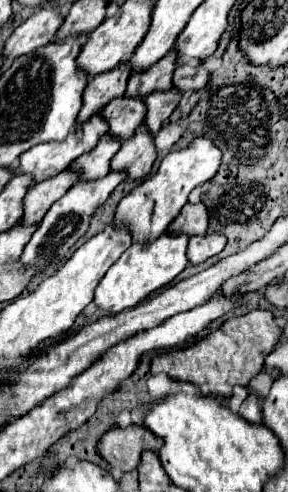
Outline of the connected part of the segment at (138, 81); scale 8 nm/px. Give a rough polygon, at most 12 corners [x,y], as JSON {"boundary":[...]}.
{"boundary":[[178,52],[128,80],[126,96],[148,96],[172,88]]}

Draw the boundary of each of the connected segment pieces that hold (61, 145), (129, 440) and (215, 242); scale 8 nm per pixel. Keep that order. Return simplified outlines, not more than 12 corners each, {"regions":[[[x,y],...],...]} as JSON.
{"regions":[[[98,112],[62,142],[42,142],[14,172],[46,180],[90,152],[108,132]],[[110,428],[98,454],[122,472],[134,470],[148,430]],[[218,232],[192,236],[190,264],[200,264],[224,250],[226,236]]]}

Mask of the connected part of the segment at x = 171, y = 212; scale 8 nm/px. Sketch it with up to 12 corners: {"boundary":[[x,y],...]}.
{"boundary":[[208,138],[164,156],[116,210],[150,242],[220,168]]}

